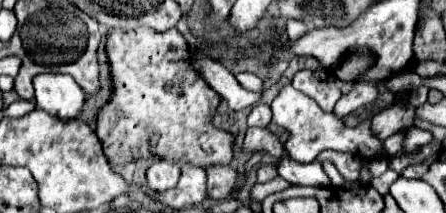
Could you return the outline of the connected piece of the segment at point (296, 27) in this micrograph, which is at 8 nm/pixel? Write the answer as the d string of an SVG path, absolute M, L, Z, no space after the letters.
M289 19L287 20L286 34L290 40L297 40L308 32L308 27L301 20Z

